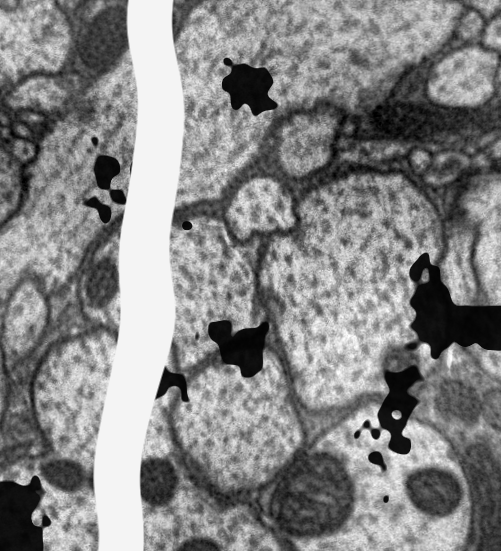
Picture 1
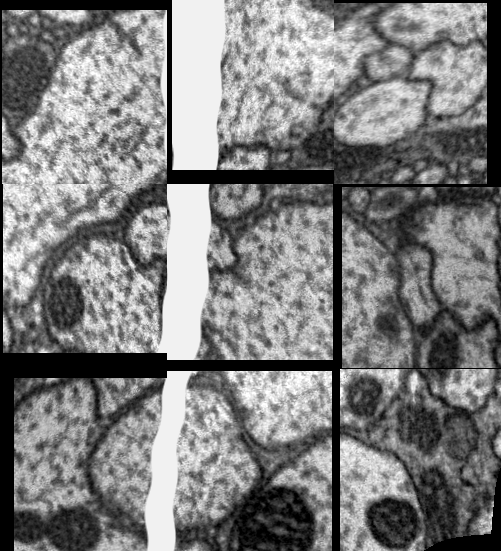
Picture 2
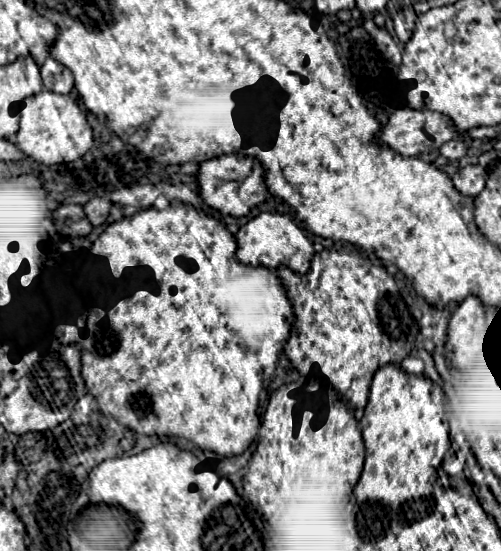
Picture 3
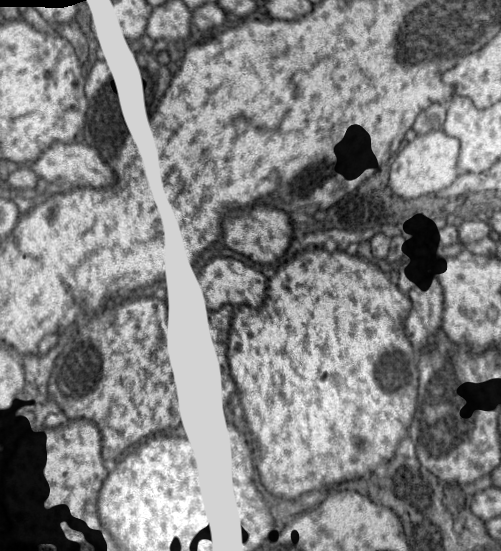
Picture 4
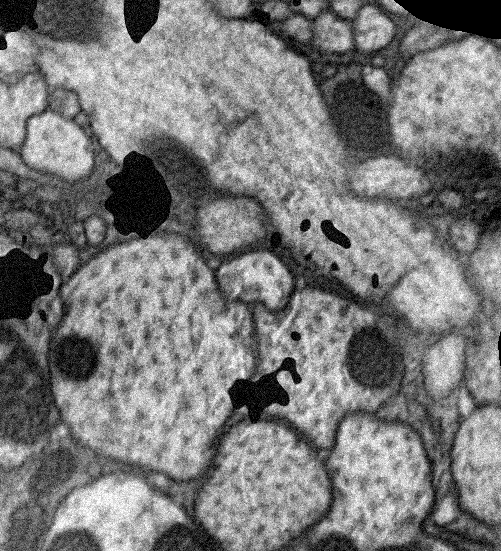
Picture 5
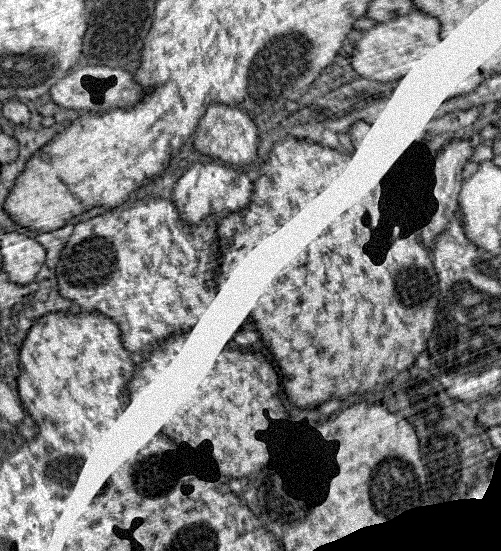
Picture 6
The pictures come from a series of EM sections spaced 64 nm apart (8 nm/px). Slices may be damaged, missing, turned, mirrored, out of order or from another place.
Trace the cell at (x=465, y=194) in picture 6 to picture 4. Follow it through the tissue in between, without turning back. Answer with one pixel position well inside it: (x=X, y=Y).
(x=472, y=284)

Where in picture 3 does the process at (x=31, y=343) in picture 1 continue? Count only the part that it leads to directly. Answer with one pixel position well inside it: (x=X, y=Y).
(x=466, y=337)

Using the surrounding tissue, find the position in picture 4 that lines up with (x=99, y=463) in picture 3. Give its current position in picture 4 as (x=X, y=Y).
(x=394, y=514)

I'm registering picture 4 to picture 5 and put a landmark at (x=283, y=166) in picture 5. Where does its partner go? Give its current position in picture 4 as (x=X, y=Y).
(x=199, y=173)

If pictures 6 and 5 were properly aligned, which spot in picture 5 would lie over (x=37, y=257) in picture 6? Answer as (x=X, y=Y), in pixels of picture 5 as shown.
(x=426, y=357)

